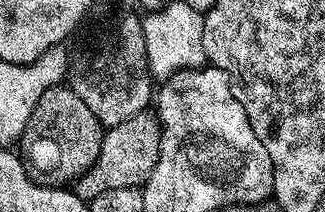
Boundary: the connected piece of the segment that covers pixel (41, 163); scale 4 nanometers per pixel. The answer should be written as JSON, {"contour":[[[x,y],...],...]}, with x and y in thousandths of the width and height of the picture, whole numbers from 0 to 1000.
{"contour":[[[178,401],[145,420],[145,439],[120,458],[108,514],[95,514],[95,552],[83,552],[83,608],[58,660],[58,712],[89,830],[111,863],[129,863],[138,882],[200,882],[246,844],[255,811],[274,807],[280,778],[292,778],[292,741],[305,741],[314,632],[311,575],[255,481],[255,458],[243,458],[243,439],[231,439],[222,406]]]}

